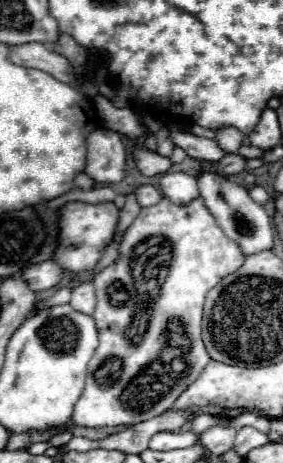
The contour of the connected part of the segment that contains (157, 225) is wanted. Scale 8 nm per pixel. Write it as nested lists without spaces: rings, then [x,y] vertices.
[[[162,197],[160,203],[144,207],[138,219],[132,223],[130,231],[126,231],[124,235],[118,259],[104,271],[100,271],[92,281],[98,299],[92,317],[100,333],[100,345],[88,363],[86,387],[74,407],[72,423],[94,429],[120,427],[136,425],[168,411],[182,395],[182,391],[198,379],[198,375],[210,361],[210,355],[202,341],[204,297],[216,283],[234,273],[244,263],[244,259],[246,255],[242,253],[240,245],[226,237],[202,199],[194,199],[188,205],[176,205],[170,199]]]

